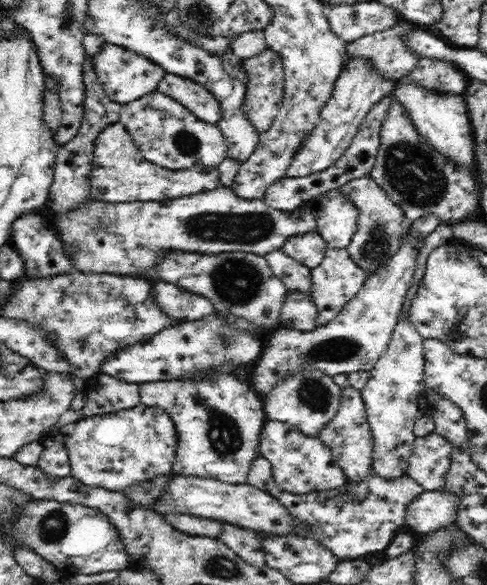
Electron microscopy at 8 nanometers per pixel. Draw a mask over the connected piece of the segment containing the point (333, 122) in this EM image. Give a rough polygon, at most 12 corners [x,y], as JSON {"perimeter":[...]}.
{"perimeter":[[348,55],[320,122],[285,176],[309,176],[347,151],[363,117],[399,80]]}

